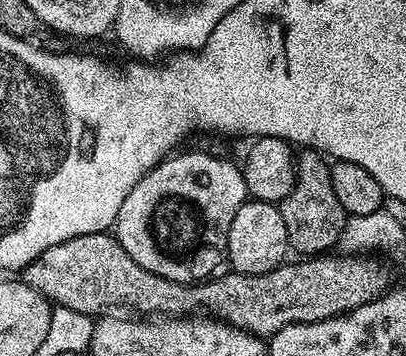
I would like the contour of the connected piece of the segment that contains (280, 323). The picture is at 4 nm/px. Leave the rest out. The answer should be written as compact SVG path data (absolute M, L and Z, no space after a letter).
M108 232L88 233L43 251L43 255L25 266L23 280L54 306L71 311L90 315L132 311L145 319L201 314L268 339L288 325L315 323L349 313L390 288L389 269L383 262L376 261L376 256L333 256L313 255L308 259L293 259L297 261L290 260L270 273L259 275L226 271L223 276L202 281L199 285L184 285L163 279L163 275L155 275L147 271L147 267L139 267L139 263L123 251L116 236Z

